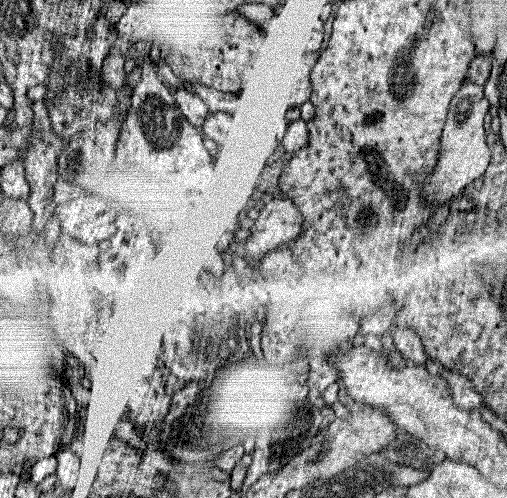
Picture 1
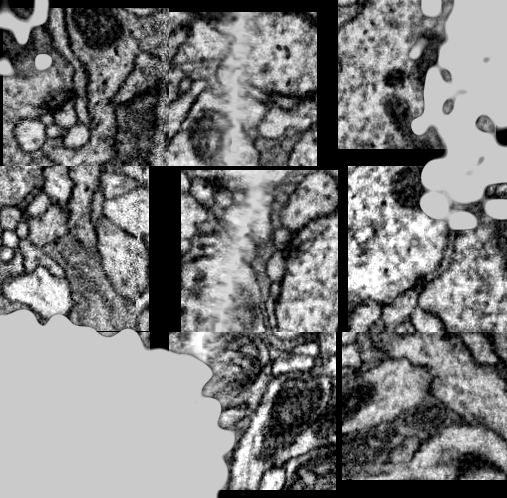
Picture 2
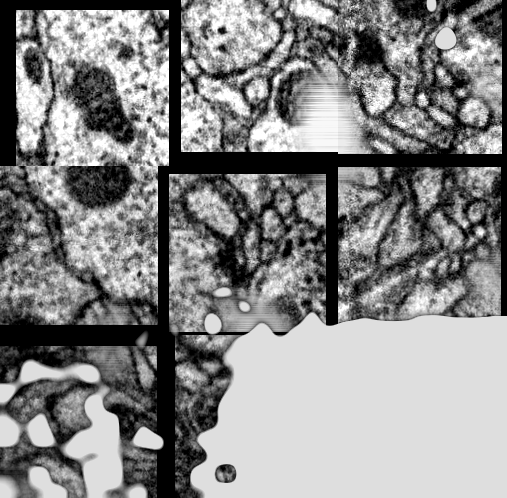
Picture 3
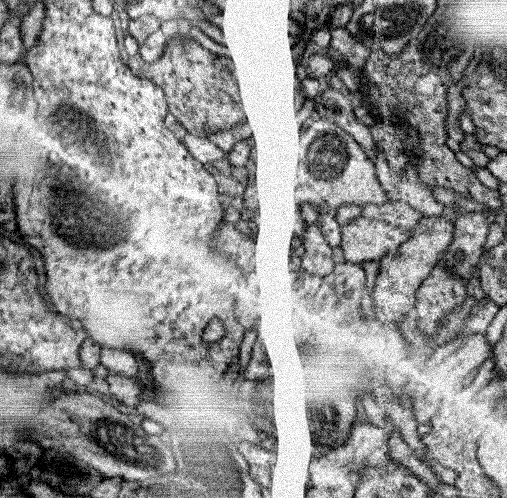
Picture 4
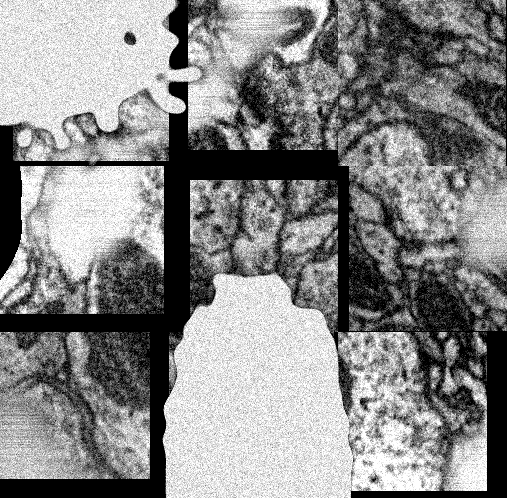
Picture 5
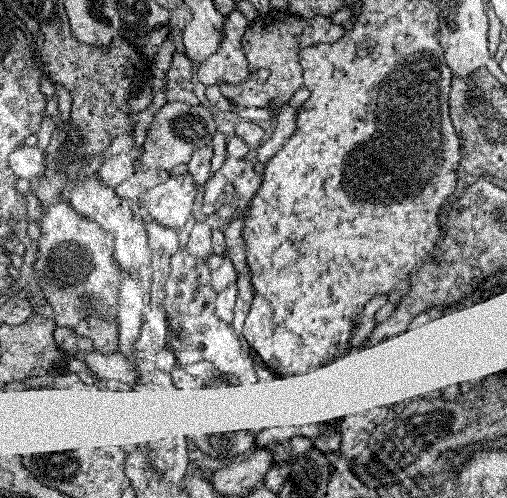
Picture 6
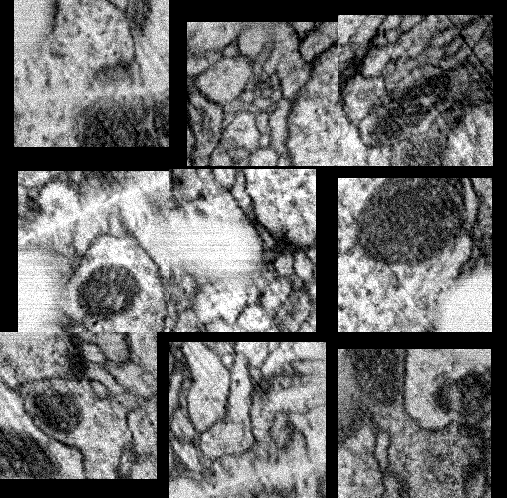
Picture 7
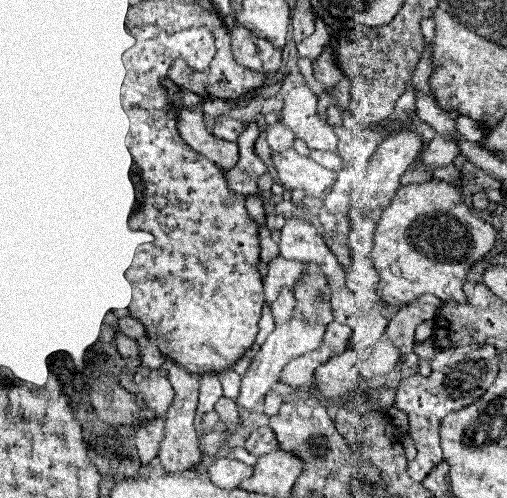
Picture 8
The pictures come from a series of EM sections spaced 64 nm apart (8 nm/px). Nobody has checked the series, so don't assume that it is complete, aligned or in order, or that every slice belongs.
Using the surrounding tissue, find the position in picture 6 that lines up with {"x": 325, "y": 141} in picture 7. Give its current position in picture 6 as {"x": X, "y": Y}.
{"x": 279, "y": 249}

